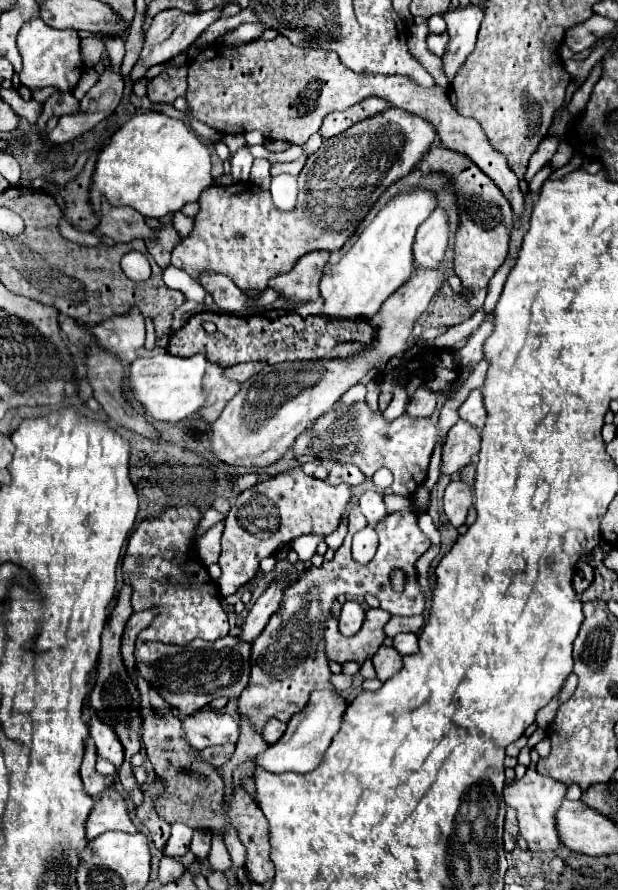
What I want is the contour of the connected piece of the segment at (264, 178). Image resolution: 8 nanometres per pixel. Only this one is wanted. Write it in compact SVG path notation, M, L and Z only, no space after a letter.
M254 160L250 180L264 190L270 188L270 164L268 164L268 160Z

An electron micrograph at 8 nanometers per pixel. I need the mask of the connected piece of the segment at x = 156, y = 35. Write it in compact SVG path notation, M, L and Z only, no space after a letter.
M172 8L172 10L164 10L158 16L154 16L152 24L144 32L144 46L142 46L138 62L134 64L134 68L130 72L130 80L138 82L140 78L144 78L144 74L148 72L148 68L152 68L156 64L170 62L174 56L178 56L180 52L184 52L206 30L206 26L212 24L220 16L220 10L222 8L214 8L210 12L200 12L200 14L188 14L188 12Z

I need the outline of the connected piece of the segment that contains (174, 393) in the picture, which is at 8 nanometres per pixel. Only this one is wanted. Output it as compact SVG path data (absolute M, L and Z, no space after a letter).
M156 354L148 358L138 358L132 362L132 392L142 404L144 414L162 422L180 422L190 414L196 414L200 404L204 404L202 376L206 358L202 354L180 358L172 354Z

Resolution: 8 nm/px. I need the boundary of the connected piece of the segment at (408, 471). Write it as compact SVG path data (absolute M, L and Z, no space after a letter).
M364 400L354 402L352 406L338 406L332 408L328 414L320 416L310 428L310 452L318 460L326 462L340 462L340 464L354 464L364 472L368 478L378 468L388 468L396 478L392 484L394 494L412 496L418 486L422 486L430 456L434 450L436 440L436 426L430 418L412 418L410 414L402 414L392 422L386 422L380 410L372 410Z

